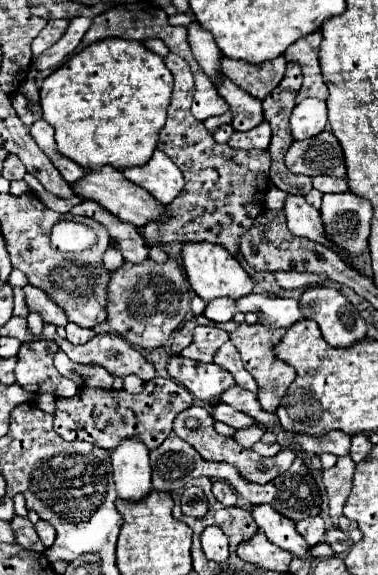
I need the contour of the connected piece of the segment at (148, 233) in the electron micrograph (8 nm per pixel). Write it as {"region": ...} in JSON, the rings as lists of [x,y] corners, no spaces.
{"region":[[[168,54],[164,58],[166,66],[174,74],[174,92],[172,102],[168,106],[168,120],[166,126],[160,130],[160,144],[158,148],[166,152],[172,162],[184,174],[184,192],[166,204],[166,214],[154,222],[150,220],[138,232],[150,246],[170,244],[170,242],[214,242],[224,246],[234,256],[240,252],[240,236],[252,228],[252,220],[264,208],[264,196],[268,192],[268,168],[270,168],[270,154],[266,150],[236,150],[228,144],[218,144],[214,136],[204,128],[200,120],[196,120],[190,112],[192,94],[194,94],[194,80],[192,72],[176,54]]]}

